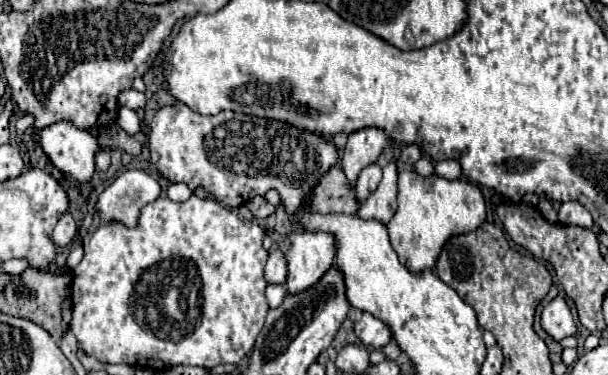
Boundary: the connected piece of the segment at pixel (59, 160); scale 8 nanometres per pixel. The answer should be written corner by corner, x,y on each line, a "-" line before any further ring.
53,122
41,130
41,146
71,184
91,180
99,144
89,130
79,130
71,122

